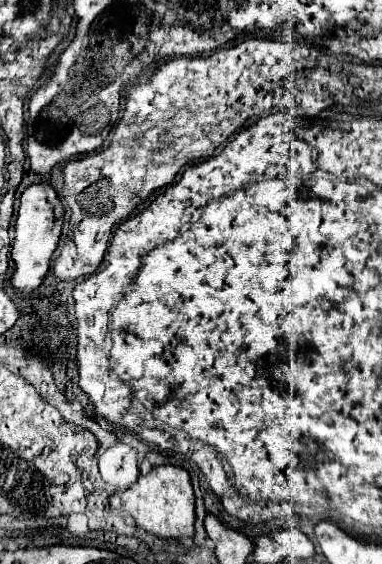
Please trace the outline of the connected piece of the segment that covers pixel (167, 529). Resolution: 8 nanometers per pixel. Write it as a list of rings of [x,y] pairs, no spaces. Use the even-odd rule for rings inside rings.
[[[175,465],[153,467],[147,475],[139,475],[137,483],[129,487],[125,493],[113,493],[109,497],[111,509],[119,513],[129,513],[137,527],[161,537],[161,539],[177,539],[177,537],[193,537],[195,523],[195,495],[191,487],[189,473]]]

